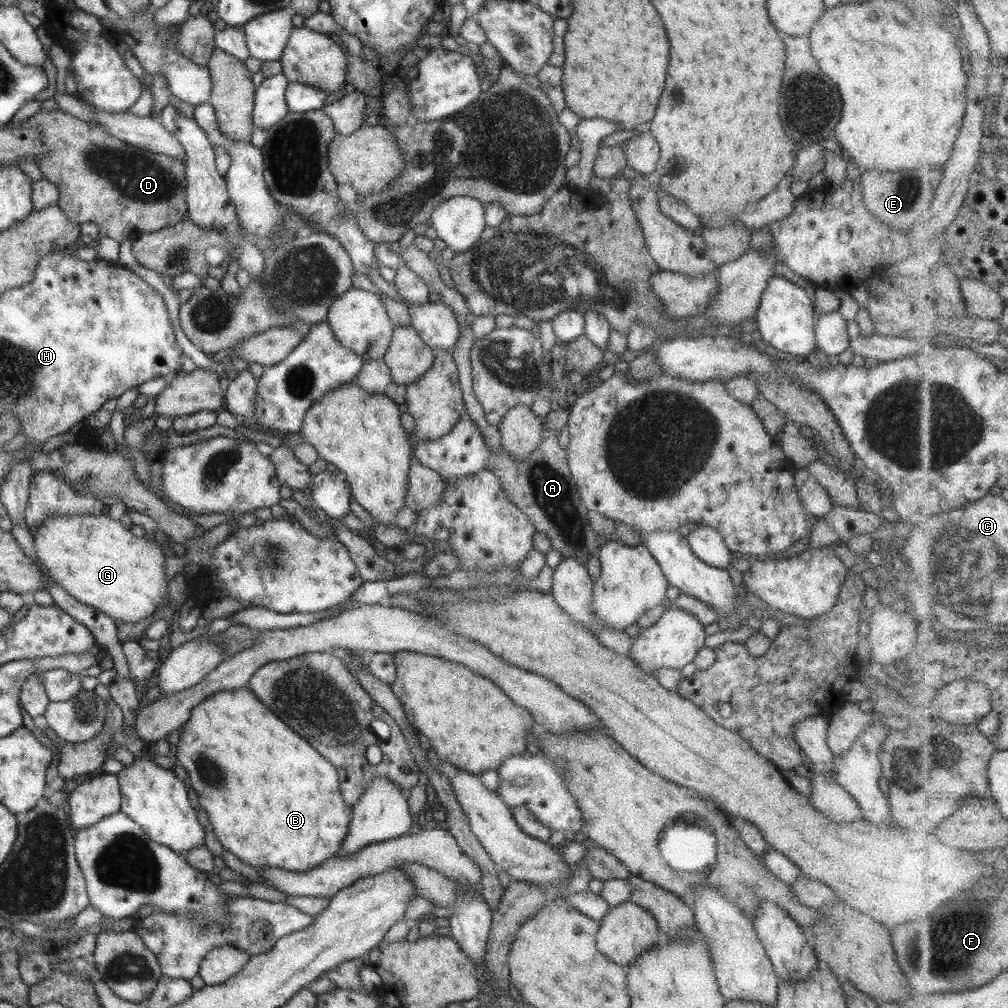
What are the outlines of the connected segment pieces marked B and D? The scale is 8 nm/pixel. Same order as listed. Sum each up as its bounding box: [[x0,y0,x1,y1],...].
[[175,687,352,872],[25,109,186,244]]

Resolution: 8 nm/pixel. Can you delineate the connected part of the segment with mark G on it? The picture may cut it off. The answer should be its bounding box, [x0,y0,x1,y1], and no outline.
[32,514,168,622]

